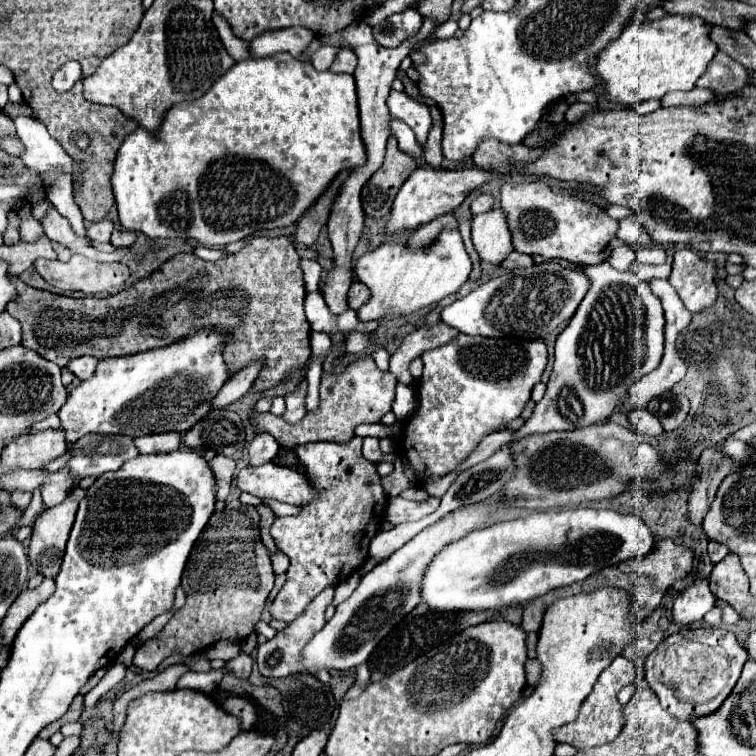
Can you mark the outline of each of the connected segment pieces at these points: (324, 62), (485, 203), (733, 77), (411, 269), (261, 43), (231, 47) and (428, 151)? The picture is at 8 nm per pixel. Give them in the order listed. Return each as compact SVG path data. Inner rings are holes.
M323 44L311 58L311 64L315 66L315 70L329 70L329 66L333 64L335 56L337 56L337 48L333 48L333 44Z
M481 194L477 196L473 202L471 202L471 212L473 214L481 214L481 212L487 212L495 206L495 198L491 194Z
M721 50L709 62L705 74L697 80L697 86L717 90L721 98L725 98L735 90L741 90L745 84L747 84L747 70Z
M443 230L439 232L439 238L435 238L435 244L429 244L427 248L407 248L407 244L397 244L393 240L385 240L379 248L373 252L363 254L355 266L355 276L359 282L363 282L369 288L369 300L357 310L359 322L377 322L377 330L373 332L357 332L353 330L347 340L345 348L349 354L363 356L375 340L383 334L383 324L395 316L407 316L413 314L425 306L437 304L449 294L455 294L465 280L469 278L469 272L473 270L469 254L465 252L463 240L459 230Z
M291 26L267 32L251 40L251 56L265 58L265 56L275 56L279 52L289 52L293 58L299 58L313 38L315 34L303 26Z
M213 14L213 22L215 22L215 28L217 28L217 32L219 32L219 36L221 36L227 52L231 52L233 60L241 62L241 60L249 58L249 42L245 42L241 38L235 38L233 32L231 32L231 28L229 28L229 24L219 14Z
M433 110L433 122L435 122L435 126L429 132L429 140L427 140L427 146L425 146L425 152L423 152L425 162L436 169L442 169L441 160L443 160L441 148L443 130L439 126L439 118L441 118L441 114L437 110Z

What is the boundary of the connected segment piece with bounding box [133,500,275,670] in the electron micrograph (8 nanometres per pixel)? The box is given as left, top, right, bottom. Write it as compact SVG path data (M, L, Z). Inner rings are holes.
M241 500L227 502L223 510L213 512L191 550L181 578L181 588L187 594L185 606L173 614L153 640L137 648L133 664L143 670L155 670L171 654L203 652L217 640L243 642L255 632L273 580L269 550L259 536L259 512L255 506L241 504Z

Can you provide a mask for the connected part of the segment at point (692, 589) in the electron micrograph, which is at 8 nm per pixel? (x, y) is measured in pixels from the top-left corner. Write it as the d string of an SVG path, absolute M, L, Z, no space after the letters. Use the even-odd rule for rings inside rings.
M693 580L675 598L675 604L671 608L671 620L679 626L689 626L693 622L699 622L705 616L705 612L713 608L713 602L715 596L709 590L709 582Z

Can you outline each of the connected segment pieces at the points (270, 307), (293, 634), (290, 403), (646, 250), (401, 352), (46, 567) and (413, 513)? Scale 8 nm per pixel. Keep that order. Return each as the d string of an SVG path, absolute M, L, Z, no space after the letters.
M287 236L279 238L253 238L239 252L225 256L217 262L207 262L197 258L195 254L177 254L165 264L161 264L151 276L137 280L133 286L121 290L109 298L67 298L59 294L51 294L45 290L35 290L23 284L19 278L13 280L19 292L17 300L7 306L7 312L19 320L23 328L23 346L35 350L39 356L55 362L59 368L65 368L73 358L79 356L95 356L97 360L115 358L115 356L131 356L135 352L145 352L151 348L161 348L173 344L175 340L187 338L191 332L199 328L221 330L233 338L227 340L223 348L223 360L235 376L245 366L263 360L263 368L255 378L251 390L265 392L287 378L301 380L297 374L311 356L309 346L309 322L303 312L303 272L299 268L299 254L293 242Z
M335 586L325 588L319 596L315 596L315 600L307 606L307 612L303 612L303 616L297 616L297 620L289 622L283 630L279 630L275 634L275 638L267 640L265 644L261 644L257 648L257 668L261 672L261 676L267 678L287 678L287 676L295 676L295 674L305 674L305 668L301 664L301 650L305 648L305 644L315 636L315 632L319 632L325 626L325 610L331 604L335 594Z
M303 380L301 386L297 386L291 394L285 396L287 408L283 412L283 420L289 420L289 424L297 424L297 420L303 420L303 416L307 414L305 392L307 392L307 380Z
M641 246L637 250L637 258L641 262L649 262L649 264L663 264L665 262L665 250L661 246Z
M437 322L435 326L425 326L425 328L419 328L415 330L413 334L405 336L399 350L391 356L391 368L389 372L395 374L395 378L409 386L413 382L413 376L409 374L409 362L417 356L421 356L423 352L431 350L431 348L439 348L447 342L451 342L455 336L459 334L459 330L443 324L443 322Z
M79 486L71 490L67 500L55 508L47 508L33 524L31 544L29 544L29 562L43 576L55 578L61 568L61 558L65 554L65 544L75 520L77 506L85 490Z
M395 496L395 498L389 498L389 502L387 502L385 518L393 526L397 526L403 522L419 520L419 518L431 514L433 510L437 510L437 506L439 506L439 498L435 498L435 496L429 496L423 502L411 502L411 500L405 500L401 496Z

